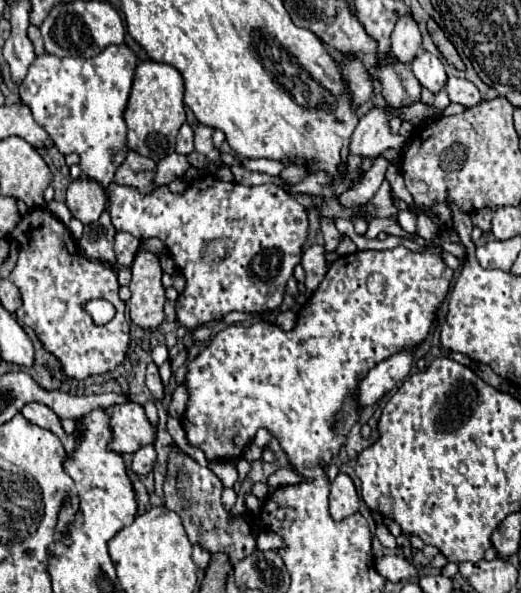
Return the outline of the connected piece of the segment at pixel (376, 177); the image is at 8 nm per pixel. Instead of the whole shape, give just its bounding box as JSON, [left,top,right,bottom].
[339,155,391,207]

